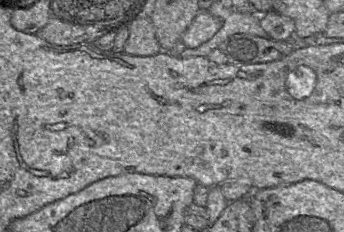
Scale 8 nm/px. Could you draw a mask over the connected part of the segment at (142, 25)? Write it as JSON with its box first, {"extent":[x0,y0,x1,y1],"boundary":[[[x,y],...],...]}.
{"extent":[123,17,161,56],"boundary":[[[151,17],[137,18],[129,29],[123,53],[130,56],[153,56],[161,51]]]}

